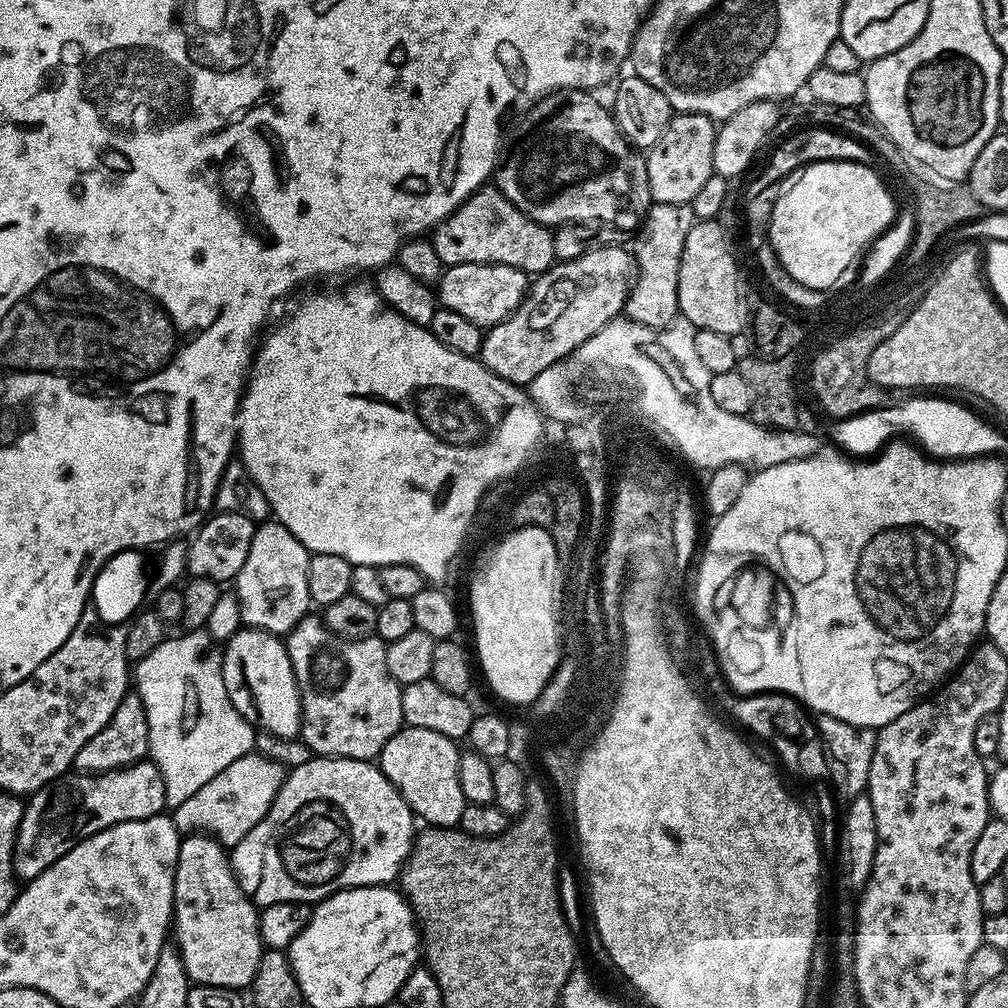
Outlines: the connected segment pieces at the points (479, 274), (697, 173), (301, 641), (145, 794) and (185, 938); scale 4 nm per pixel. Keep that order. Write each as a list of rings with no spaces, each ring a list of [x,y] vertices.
[[[450,264],[445,267],[440,275],[438,285],[438,300],[441,305],[458,314],[470,318],[482,330],[493,328],[498,322],[502,322],[524,300],[524,293],[530,287],[529,273],[518,270],[514,266],[502,266],[501,264]]]
[[[681,112],[662,130],[662,138],[647,149],[648,177],[650,178],[651,199],[658,204],[691,204],[694,194],[711,176],[714,162],[714,142],[717,125],[709,116]]]
[[[309,614],[286,633],[286,643],[294,678],[300,695],[300,736],[304,744],[318,756],[341,756],[351,760],[375,761],[382,746],[399,732],[402,718],[402,685],[386,670],[388,645],[373,634],[361,640],[347,640],[336,636],[319,615]]]
[[[145,758],[128,768],[99,774],[68,774],[27,799],[16,831],[12,870],[17,881],[38,878],[78,842],[115,824],[159,816],[165,811],[166,786],[158,766]]]
[[[188,834],[180,841],[174,898],[174,940],[189,981],[193,985],[222,986],[244,990],[251,985],[258,962],[266,950],[260,937],[257,905],[238,886],[225,845],[213,836]]]

